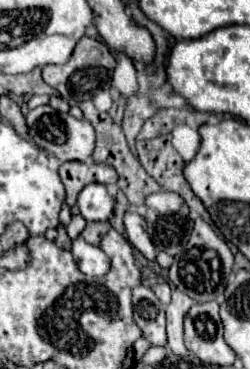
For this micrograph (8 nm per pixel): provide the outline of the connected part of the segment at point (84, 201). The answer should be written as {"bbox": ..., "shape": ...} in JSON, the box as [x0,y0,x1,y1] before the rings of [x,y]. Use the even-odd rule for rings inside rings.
{"bbox":[78,184,114,222],"shape":[[[88,184],[78,196],[78,208],[86,222],[110,220],[114,214],[114,198],[106,192],[104,184]]]}

